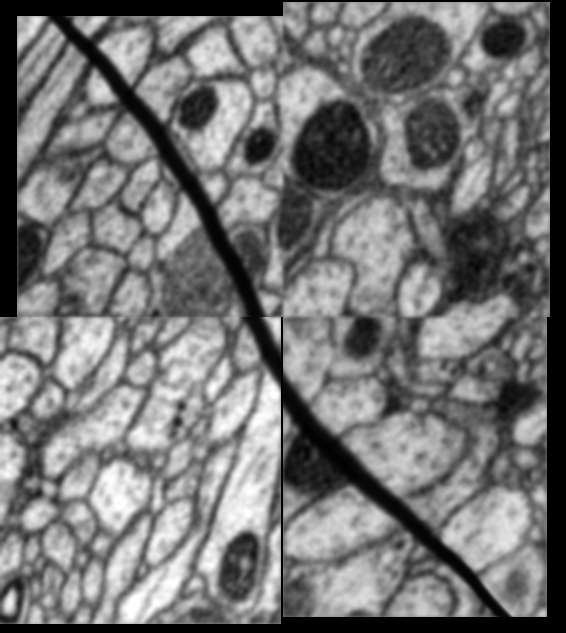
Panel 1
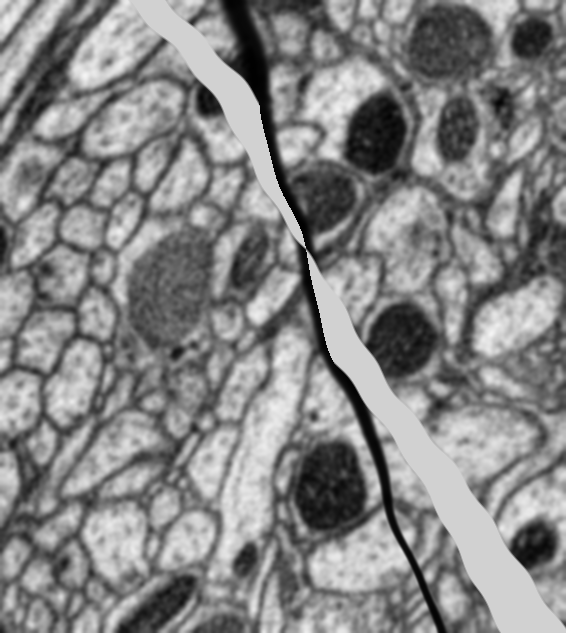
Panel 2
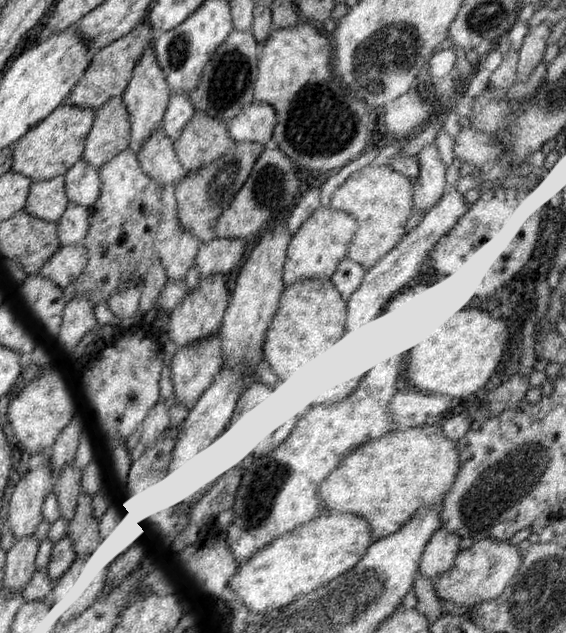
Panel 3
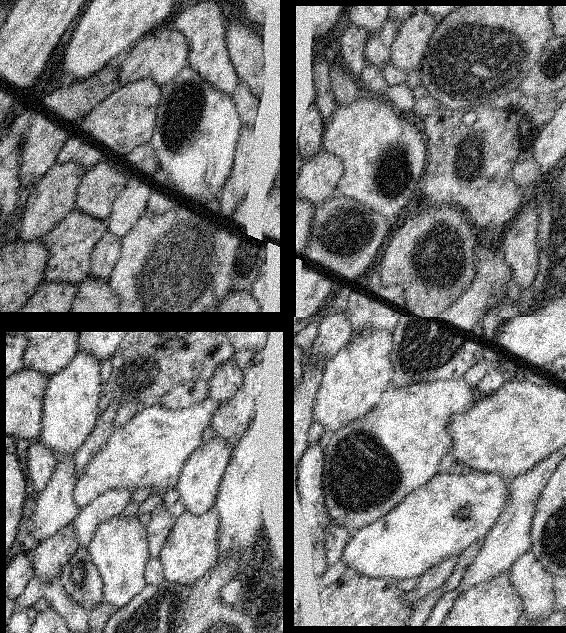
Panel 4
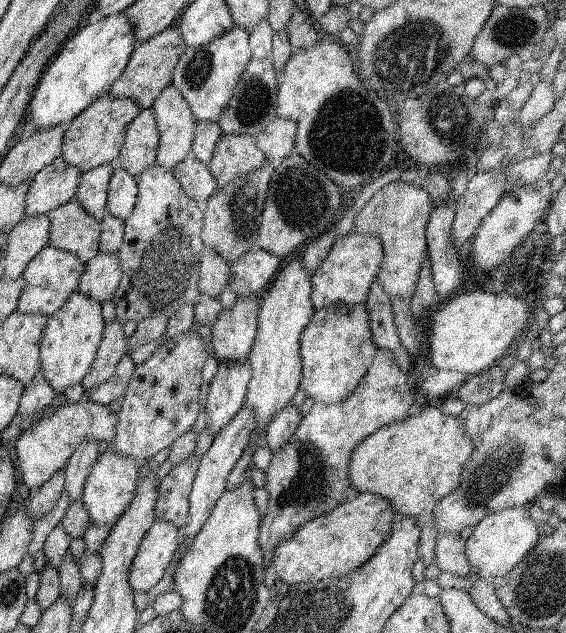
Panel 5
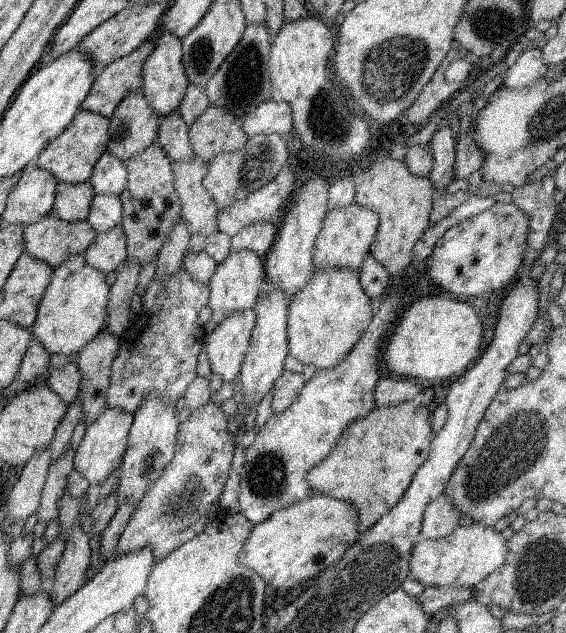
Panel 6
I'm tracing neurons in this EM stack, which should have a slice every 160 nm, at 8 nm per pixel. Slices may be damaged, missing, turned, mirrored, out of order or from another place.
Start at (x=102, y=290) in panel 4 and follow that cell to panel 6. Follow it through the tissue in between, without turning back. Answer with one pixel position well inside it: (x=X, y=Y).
(x=107, y=253)

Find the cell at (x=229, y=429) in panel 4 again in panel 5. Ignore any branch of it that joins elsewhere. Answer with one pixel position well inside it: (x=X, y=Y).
(x=234, y=331)

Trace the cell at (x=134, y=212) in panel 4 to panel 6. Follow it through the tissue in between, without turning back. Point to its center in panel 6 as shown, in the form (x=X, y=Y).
(x=109, y=176)

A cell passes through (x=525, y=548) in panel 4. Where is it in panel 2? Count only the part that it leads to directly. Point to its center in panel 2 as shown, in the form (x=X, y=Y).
(x=560, y=428)

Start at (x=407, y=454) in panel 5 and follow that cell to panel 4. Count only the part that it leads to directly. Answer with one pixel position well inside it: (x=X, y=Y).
(x=507, y=433)

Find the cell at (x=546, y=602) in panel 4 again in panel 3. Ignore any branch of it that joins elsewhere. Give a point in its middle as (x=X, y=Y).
(x=443, y=548)

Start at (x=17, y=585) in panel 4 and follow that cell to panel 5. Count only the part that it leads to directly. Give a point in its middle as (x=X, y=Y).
(x=49, y=495)

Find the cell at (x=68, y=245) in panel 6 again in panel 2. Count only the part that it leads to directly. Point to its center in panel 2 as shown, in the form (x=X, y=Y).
(x=81, y=228)

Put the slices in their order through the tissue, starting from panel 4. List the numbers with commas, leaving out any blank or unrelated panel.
4, 2, 1, 5, 3, 6

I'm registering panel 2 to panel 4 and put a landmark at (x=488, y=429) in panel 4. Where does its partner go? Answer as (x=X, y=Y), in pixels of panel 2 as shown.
(x=458, y=444)

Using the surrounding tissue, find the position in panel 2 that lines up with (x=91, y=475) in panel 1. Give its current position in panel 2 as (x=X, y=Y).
(x=81, y=497)

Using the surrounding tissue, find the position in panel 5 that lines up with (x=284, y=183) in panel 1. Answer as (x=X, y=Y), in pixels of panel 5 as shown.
(x=314, y=171)

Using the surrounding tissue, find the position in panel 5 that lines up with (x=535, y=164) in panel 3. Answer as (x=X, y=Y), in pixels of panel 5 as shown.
(x=547, y=169)

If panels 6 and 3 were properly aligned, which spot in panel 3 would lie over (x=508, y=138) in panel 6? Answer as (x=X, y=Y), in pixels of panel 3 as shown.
(x=492, y=131)

